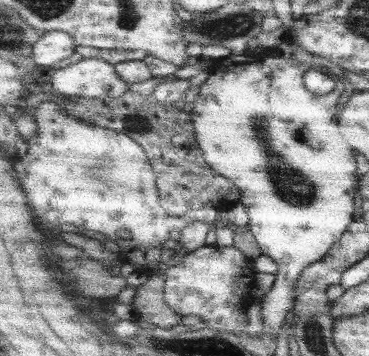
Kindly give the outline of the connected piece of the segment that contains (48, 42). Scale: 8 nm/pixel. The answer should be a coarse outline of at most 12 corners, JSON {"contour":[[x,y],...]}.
{"contour":[[44,32],[32,48],[38,68],[64,62],[78,44],[66,32]]}

